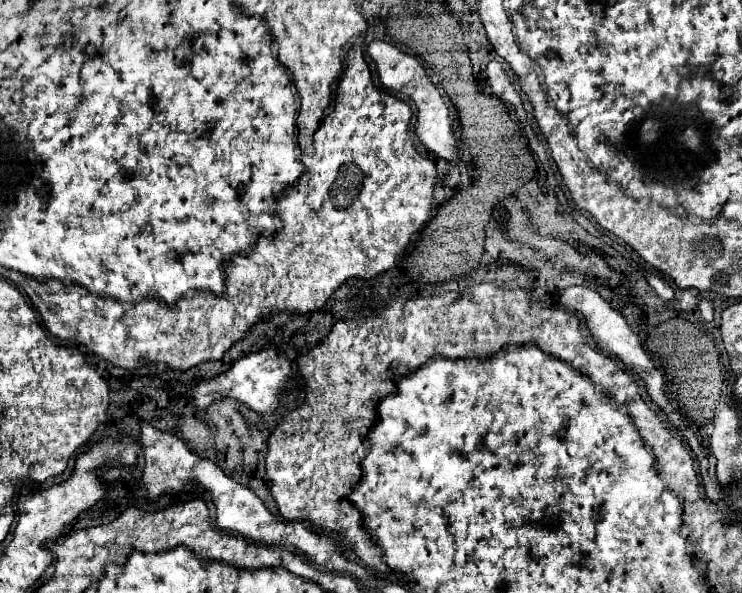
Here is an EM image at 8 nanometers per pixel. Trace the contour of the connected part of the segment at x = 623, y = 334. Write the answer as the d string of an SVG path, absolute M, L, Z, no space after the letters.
M571 286L571 288L563 290L559 302L565 304L567 308L571 308L571 310L577 310L577 312L587 320L587 326L589 326L593 338L597 340L599 348L603 348L603 350L607 350L607 352L619 356L635 374L639 374L641 380L643 380L645 386L647 386L647 392L649 392L651 400L653 400L655 404L659 404L659 408L661 408L665 414L669 414L669 396L665 396L667 380L665 380L663 372L653 364L649 352L647 352L647 350L643 348L643 344L641 344L641 338L629 328L629 324L625 322L625 318L623 318L617 310L613 310L595 290L585 288L585 286Z

